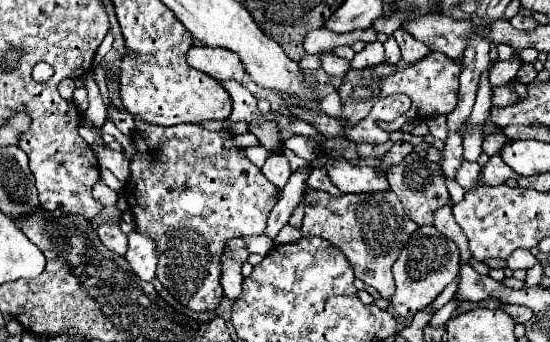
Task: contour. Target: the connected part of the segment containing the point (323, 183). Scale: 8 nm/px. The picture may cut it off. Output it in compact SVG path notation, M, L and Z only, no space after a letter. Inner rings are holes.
M316 167L316 169L312 169L312 173L310 173L310 177L308 177L308 187L310 189L320 189L320 191L326 191L326 193L330 193L332 197L340 197L340 191L332 185L332 181L328 179L328 173L324 171L324 167Z

